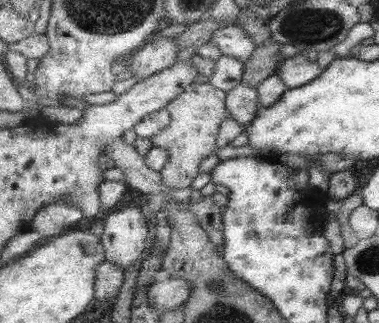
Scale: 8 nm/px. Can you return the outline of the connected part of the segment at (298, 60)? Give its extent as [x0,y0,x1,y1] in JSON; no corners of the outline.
[276,54,326,89]

